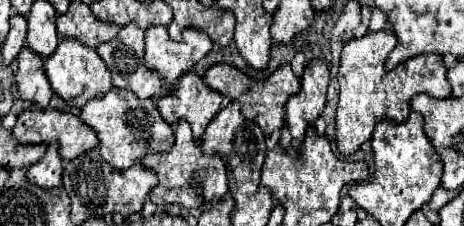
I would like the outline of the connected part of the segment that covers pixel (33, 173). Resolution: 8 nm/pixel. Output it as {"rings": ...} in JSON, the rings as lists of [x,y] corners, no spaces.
{"rings":[[[54,142],[48,146],[48,152],[44,154],[44,158],[28,168],[26,176],[28,176],[28,182],[40,188],[56,188],[62,184],[62,158]]]}

